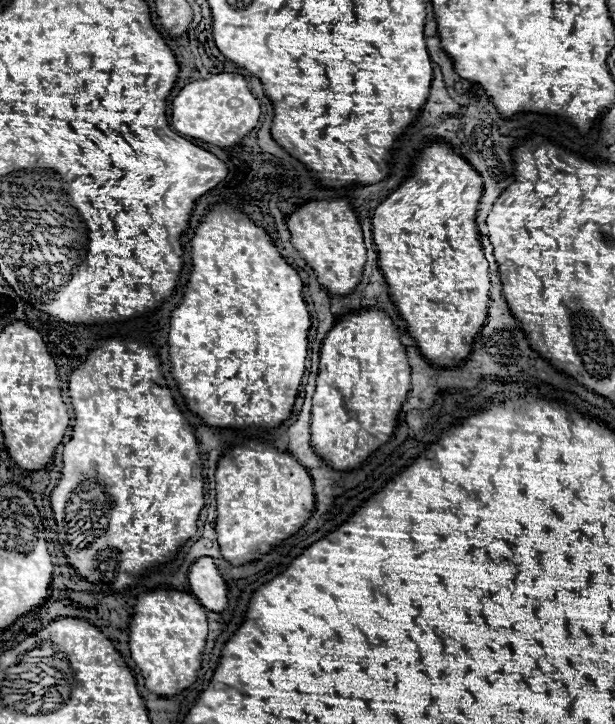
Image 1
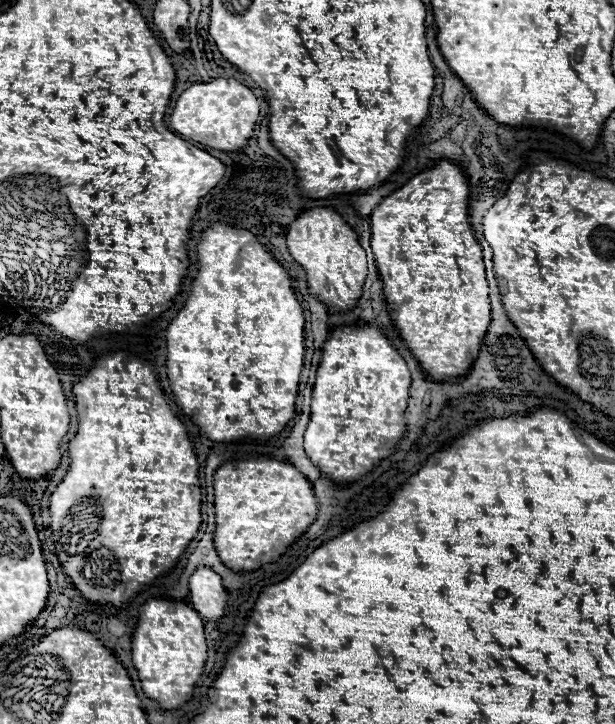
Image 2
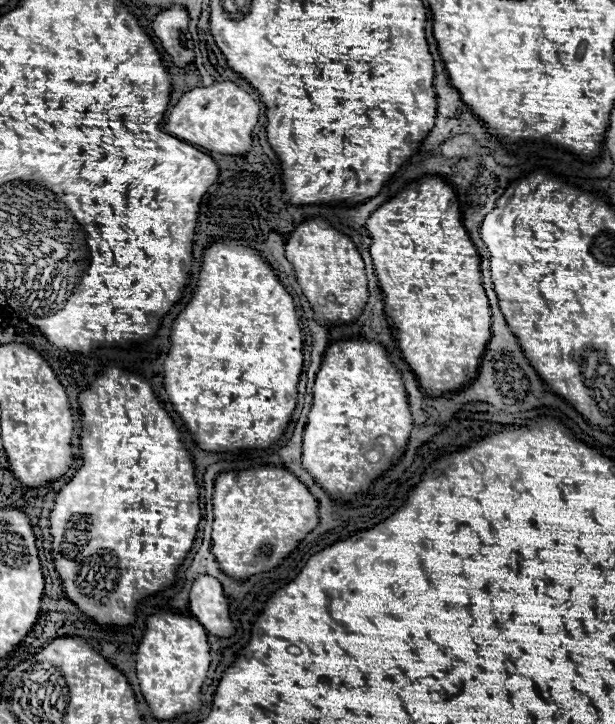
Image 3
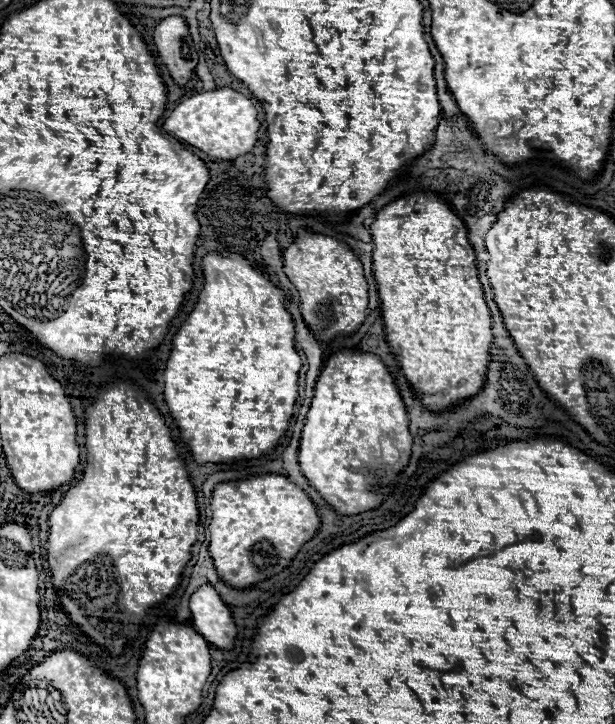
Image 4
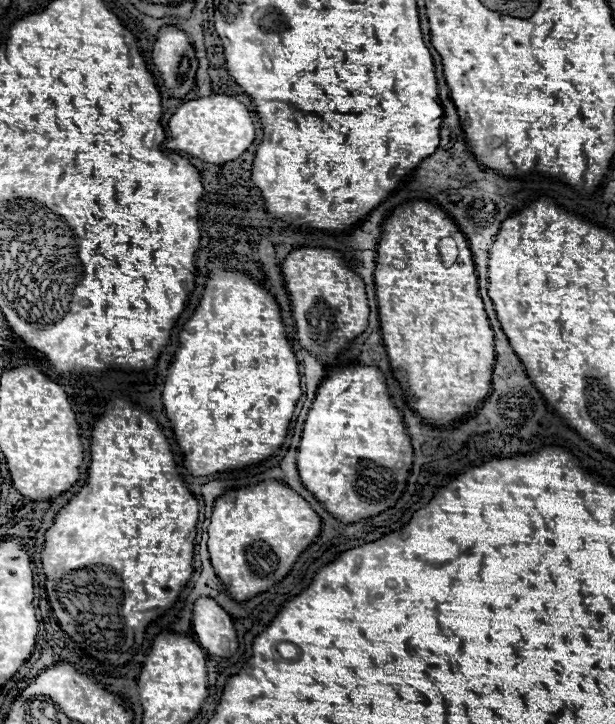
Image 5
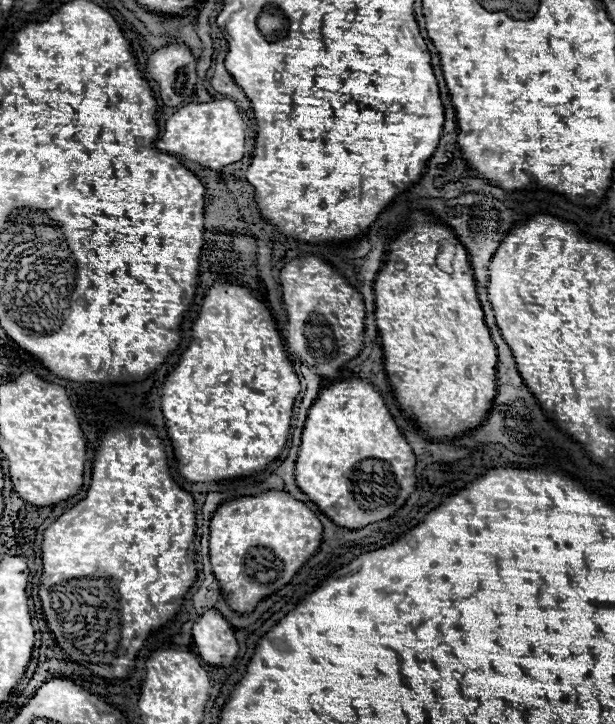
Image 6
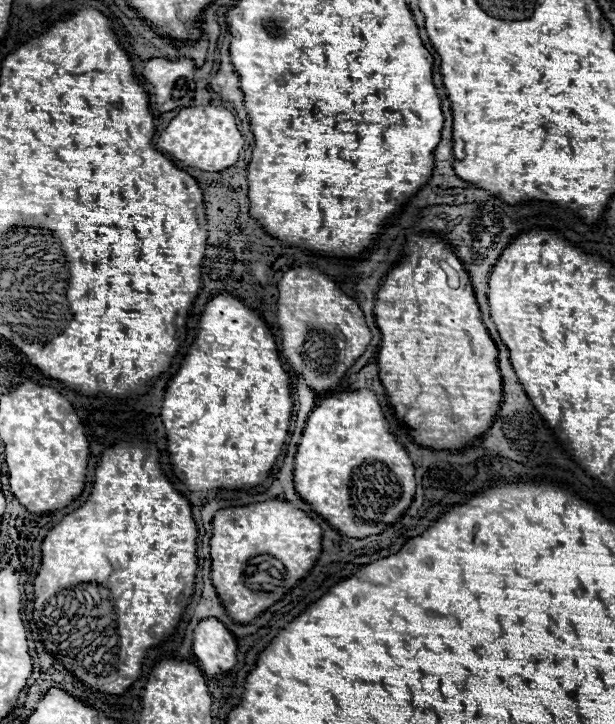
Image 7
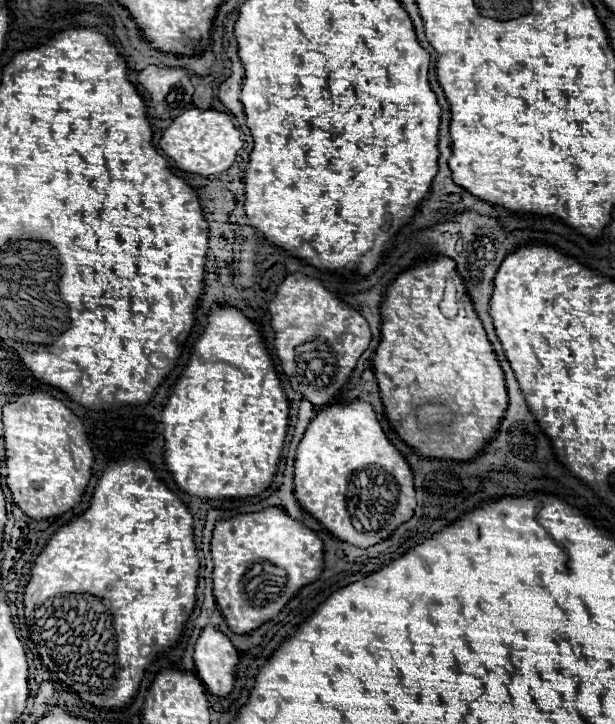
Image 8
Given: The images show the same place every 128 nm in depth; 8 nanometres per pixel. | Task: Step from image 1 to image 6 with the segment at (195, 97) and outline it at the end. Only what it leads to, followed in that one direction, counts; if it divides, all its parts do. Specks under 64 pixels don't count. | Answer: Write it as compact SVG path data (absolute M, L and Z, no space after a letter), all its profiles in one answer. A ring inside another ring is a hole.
M210 100L202 104L188 104L172 114L166 122L164 136L156 142L156 148L180 154L206 168L220 170L228 164L242 160L246 144L246 122L242 120L238 106L232 100Z

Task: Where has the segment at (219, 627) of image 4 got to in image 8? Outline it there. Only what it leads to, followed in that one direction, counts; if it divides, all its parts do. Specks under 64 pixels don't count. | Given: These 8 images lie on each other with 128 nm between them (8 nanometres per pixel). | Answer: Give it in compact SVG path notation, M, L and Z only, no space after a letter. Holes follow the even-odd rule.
M212 624L202 628L194 646L194 664L196 674L212 694L228 696L232 692L238 658L240 654L226 634Z

